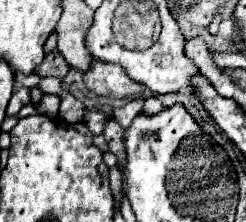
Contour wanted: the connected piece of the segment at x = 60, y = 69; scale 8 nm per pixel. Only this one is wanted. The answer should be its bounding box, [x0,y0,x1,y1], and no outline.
[34,34,70,78]

